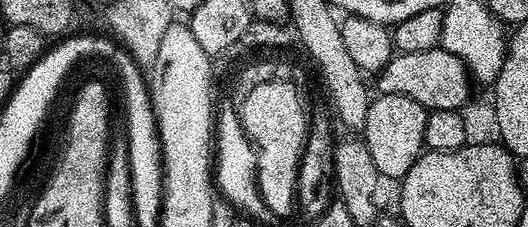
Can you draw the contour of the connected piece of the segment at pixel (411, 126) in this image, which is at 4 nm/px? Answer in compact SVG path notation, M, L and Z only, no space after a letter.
M377 94L367 108L367 120L363 131L363 141L375 168L382 179L400 180L412 168L426 149L425 129L429 111L423 104L411 100L411 96L402 94Z

